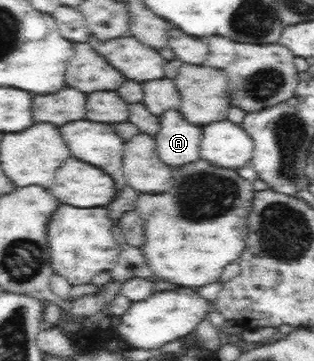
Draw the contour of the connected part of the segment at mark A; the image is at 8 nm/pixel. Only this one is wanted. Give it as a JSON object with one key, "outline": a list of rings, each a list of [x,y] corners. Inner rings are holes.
{"outline":[[[178,110],[160,115],[160,128],[154,135],[160,163],[173,171],[200,160],[199,143],[203,130],[187,122]]]}

